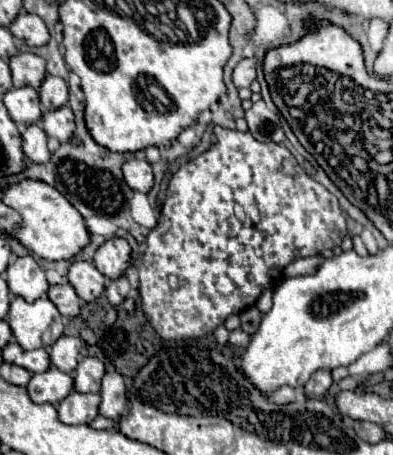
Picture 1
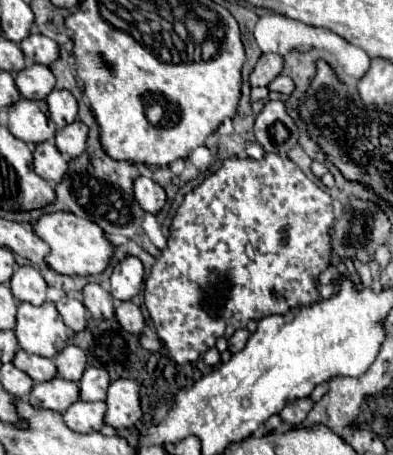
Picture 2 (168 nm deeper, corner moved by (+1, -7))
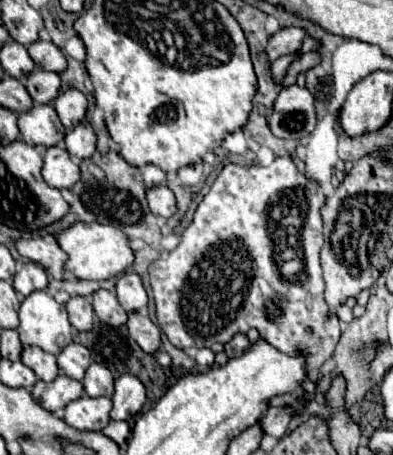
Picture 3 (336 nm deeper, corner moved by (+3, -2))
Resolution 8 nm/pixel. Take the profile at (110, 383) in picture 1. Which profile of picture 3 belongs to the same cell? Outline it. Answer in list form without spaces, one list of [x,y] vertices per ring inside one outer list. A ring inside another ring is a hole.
[[[123,374],[115,380],[113,392],[113,410],[111,420],[125,420],[131,422],[145,404],[145,388],[133,374]]]

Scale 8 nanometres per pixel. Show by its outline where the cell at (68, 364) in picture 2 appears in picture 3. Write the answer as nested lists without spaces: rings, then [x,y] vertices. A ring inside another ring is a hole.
[[[75,342],[67,344],[57,356],[59,370],[75,380],[83,380],[83,374],[89,364],[91,364],[91,352],[83,344],[75,344]]]

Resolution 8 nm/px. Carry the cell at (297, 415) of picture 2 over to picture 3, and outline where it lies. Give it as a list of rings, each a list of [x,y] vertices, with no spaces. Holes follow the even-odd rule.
[[[281,406],[281,408],[269,408],[265,418],[261,418],[261,428],[265,430],[265,434],[271,436],[283,436],[289,428],[289,422],[293,418],[293,408],[291,406]]]

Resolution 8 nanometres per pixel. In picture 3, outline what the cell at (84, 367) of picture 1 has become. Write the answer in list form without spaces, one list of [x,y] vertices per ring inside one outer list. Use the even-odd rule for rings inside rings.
[[[91,364],[83,378],[83,388],[91,398],[113,394],[113,374],[103,364]]]

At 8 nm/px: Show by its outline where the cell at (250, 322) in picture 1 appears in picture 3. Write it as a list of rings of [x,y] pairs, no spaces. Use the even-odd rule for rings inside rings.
[[[235,334],[235,336],[225,344],[225,354],[227,354],[229,358],[235,358],[237,354],[243,354],[243,352],[247,350],[247,346],[249,346],[247,336],[245,336],[245,334]]]

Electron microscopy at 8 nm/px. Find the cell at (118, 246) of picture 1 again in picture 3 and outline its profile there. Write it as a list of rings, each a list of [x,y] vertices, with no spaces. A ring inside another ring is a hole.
[[[123,272],[121,276],[117,276],[115,294],[119,298],[119,304],[127,312],[137,312],[147,306],[147,292],[143,288],[139,274],[135,272]]]

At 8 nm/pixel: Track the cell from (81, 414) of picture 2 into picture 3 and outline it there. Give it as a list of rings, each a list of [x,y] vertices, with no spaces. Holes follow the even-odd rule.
[[[81,396],[65,406],[65,422],[81,432],[97,432],[109,422],[111,400]]]

